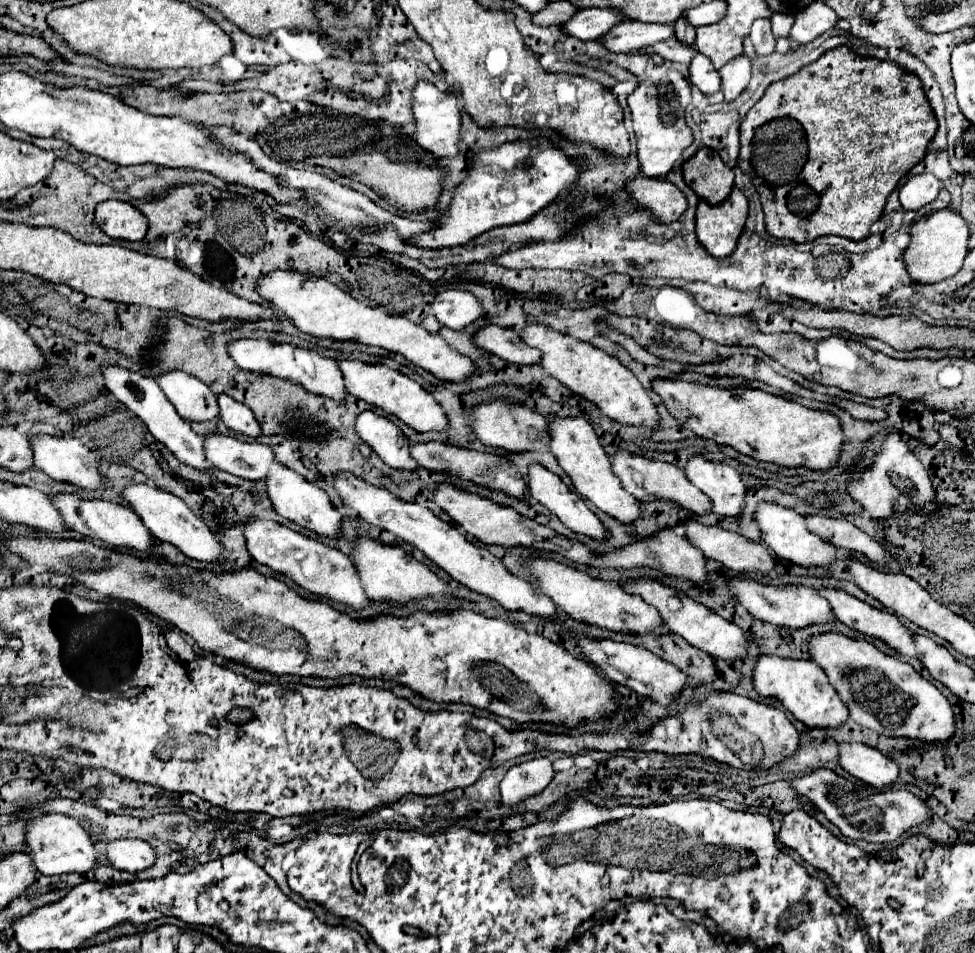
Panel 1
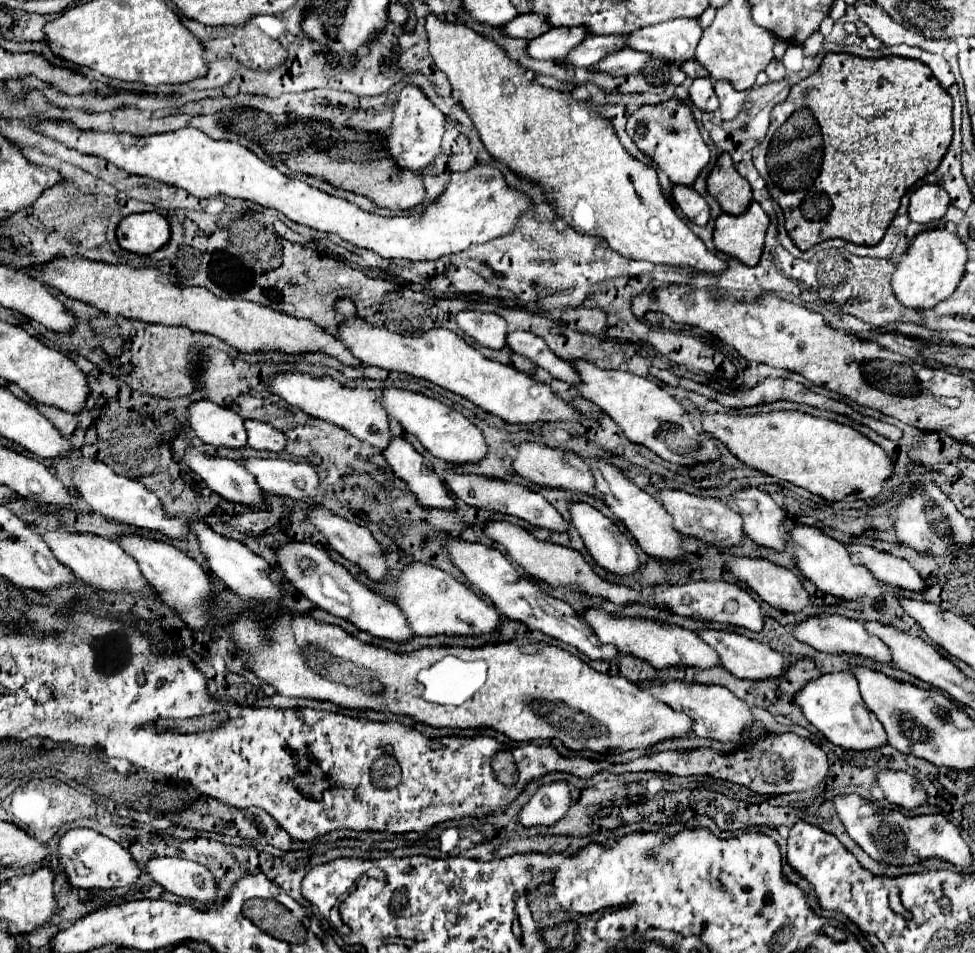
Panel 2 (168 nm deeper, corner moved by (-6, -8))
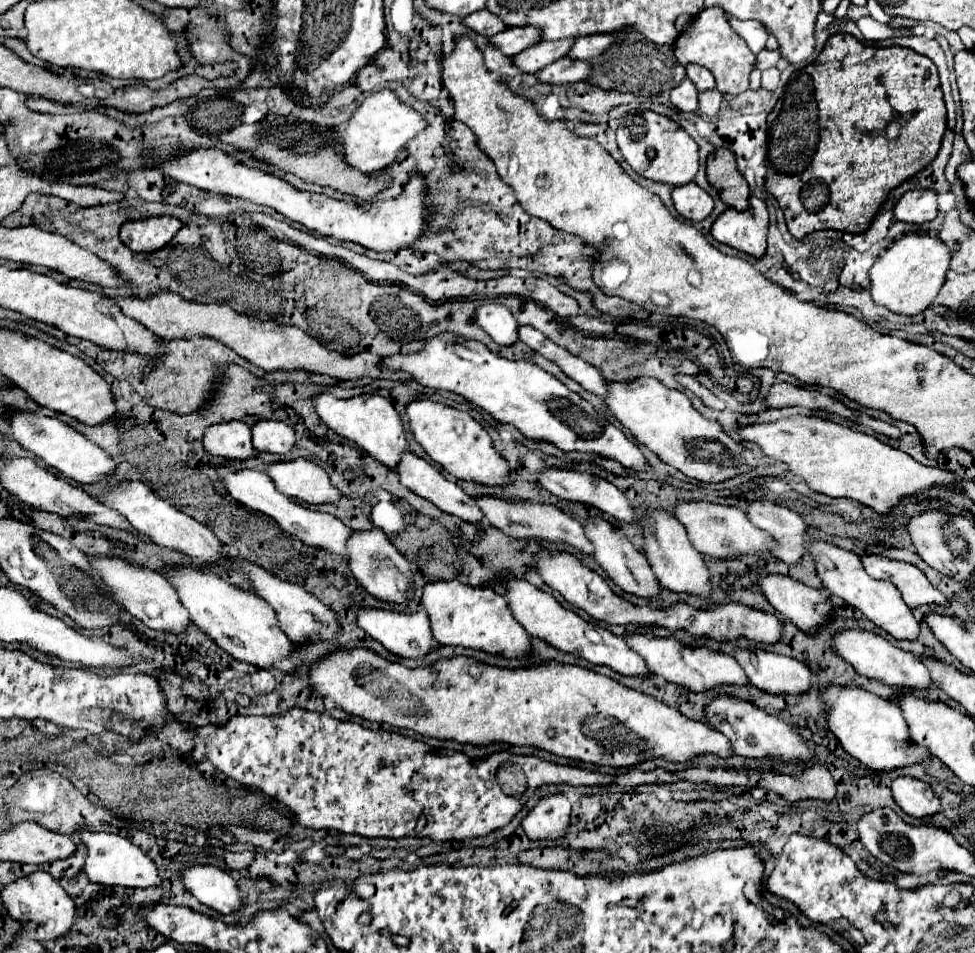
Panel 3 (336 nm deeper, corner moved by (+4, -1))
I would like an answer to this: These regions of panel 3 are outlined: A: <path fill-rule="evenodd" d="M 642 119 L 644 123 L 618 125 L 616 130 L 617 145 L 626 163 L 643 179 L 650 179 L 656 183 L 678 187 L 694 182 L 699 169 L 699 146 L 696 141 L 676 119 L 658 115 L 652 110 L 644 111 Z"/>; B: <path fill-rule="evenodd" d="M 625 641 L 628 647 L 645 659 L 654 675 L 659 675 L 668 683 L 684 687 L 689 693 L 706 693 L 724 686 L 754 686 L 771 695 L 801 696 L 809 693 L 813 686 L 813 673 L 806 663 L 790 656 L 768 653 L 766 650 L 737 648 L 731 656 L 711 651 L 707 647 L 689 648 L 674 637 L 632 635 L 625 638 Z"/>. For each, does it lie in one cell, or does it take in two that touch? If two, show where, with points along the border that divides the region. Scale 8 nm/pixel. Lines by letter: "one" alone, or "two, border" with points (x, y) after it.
A: one
B: two, border (733, 655), (733, 658), (741, 666), (752, 685)

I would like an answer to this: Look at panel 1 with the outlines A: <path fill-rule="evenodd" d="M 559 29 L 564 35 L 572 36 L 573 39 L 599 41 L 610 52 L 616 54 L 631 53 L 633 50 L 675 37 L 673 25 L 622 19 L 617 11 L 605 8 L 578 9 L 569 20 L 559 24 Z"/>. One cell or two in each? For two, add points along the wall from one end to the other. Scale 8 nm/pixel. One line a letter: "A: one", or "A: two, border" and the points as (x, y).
A: two, border (622, 20), (612, 25), (599, 40)

